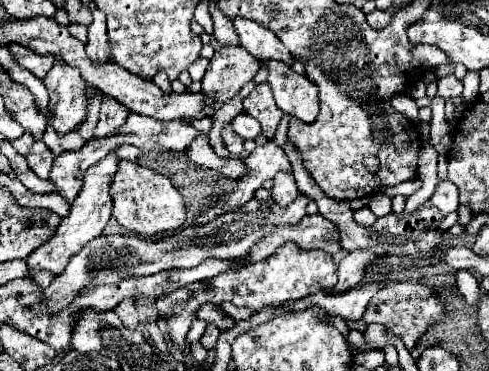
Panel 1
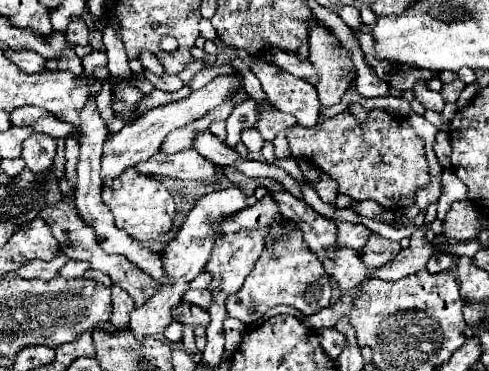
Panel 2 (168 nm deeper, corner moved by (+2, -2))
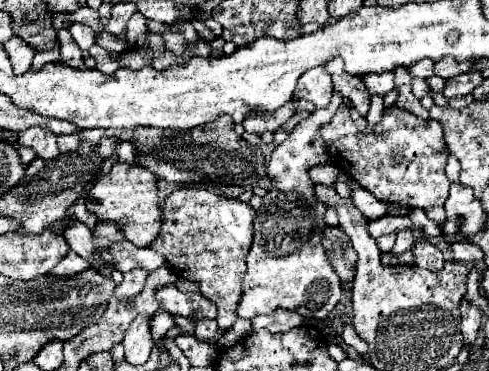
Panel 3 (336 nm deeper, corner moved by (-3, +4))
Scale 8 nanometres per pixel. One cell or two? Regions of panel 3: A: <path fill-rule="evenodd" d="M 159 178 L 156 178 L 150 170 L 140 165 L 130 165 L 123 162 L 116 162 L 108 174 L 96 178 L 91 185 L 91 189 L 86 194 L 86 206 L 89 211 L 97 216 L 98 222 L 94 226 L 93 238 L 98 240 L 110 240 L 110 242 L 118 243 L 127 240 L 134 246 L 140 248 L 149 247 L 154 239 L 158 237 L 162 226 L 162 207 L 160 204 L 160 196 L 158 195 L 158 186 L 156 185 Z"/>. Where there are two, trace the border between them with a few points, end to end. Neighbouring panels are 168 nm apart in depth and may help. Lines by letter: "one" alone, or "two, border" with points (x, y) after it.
A: two, border (98, 221), (111, 221), (122, 232), (122, 236), (125, 239)

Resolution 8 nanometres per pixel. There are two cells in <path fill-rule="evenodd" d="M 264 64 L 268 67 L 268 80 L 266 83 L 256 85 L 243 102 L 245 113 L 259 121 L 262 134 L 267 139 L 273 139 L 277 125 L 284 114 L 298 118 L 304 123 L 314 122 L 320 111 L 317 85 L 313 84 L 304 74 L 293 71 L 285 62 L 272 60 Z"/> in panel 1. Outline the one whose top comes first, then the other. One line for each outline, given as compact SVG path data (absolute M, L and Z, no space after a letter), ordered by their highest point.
M272 60L264 62L268 67L268 80L266 83L271 86L275 104L284 114L298 118L304 123L311 123L317 119L320 111L320 98L318 97L317 85L313 84L307 76L293 71L290 65L285 62Z
M268 83L256 85L245 98L243 106L245 113L259 121L262 134L267 139L273 139L284 112L275 104L271 86Z

